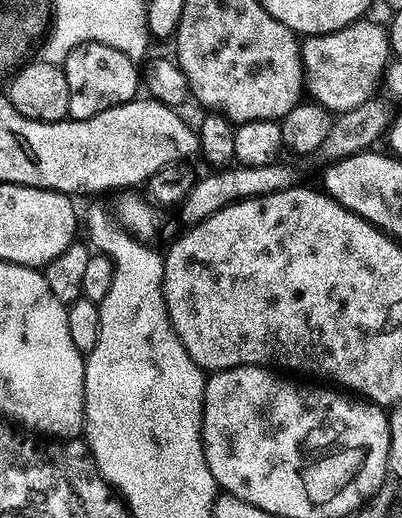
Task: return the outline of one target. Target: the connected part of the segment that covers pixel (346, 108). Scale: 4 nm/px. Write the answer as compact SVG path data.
M365 22L347 24L337 32L328 32L324 36L310 36L303 41L302 52L305 57L316 56L319 52L329 52L328 60L332 65L329 68L320 68L317 72L309 71L306 76L306 88L313 92L315 103L321 104L333 114L349 112L358 106L368 104L368 95L372 92L372 71L376 64L366 57L360 56L356 47L363 40L372 36L372 28Z

